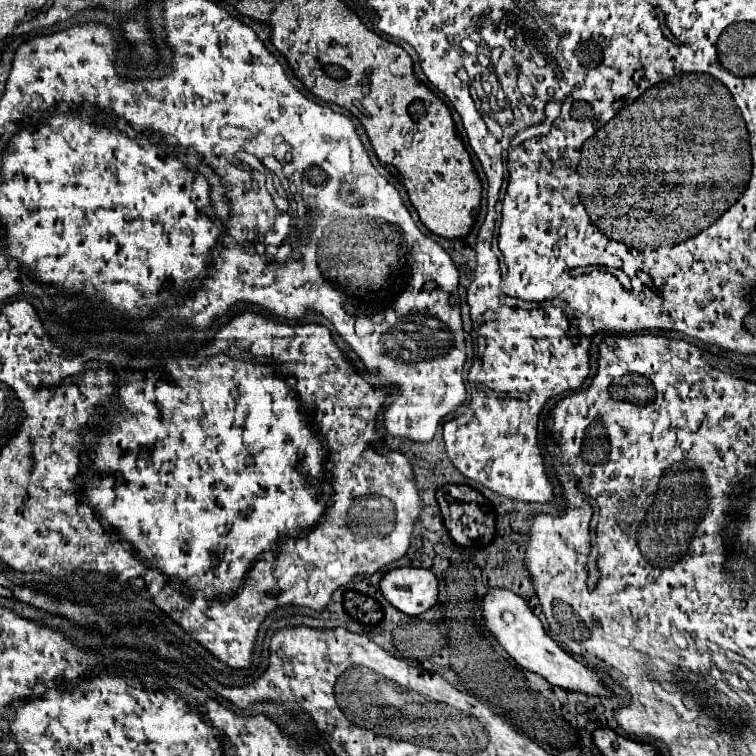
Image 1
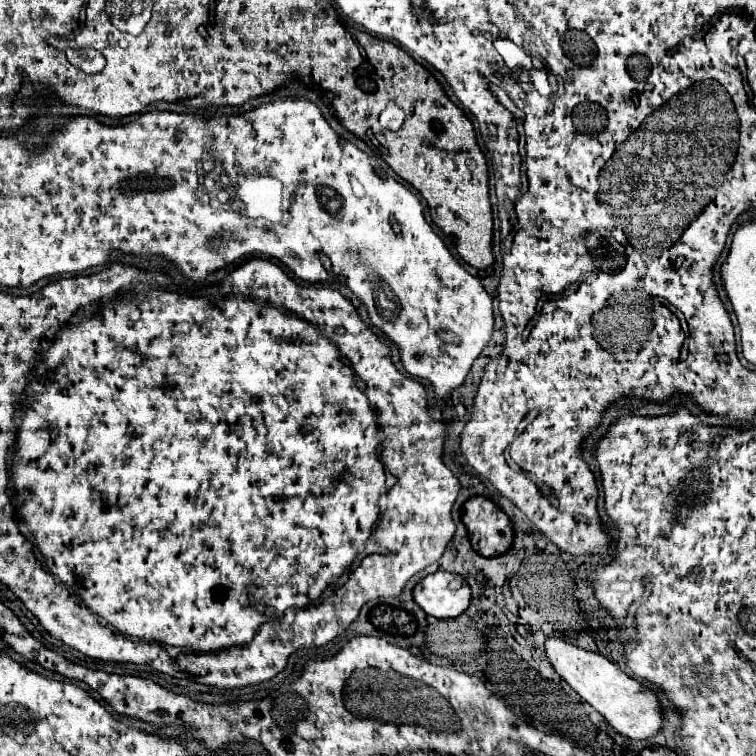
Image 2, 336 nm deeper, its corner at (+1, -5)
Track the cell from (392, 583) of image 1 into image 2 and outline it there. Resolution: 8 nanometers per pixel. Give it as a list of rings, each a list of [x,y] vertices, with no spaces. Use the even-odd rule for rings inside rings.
[[[435,572],[425,576],[413,588],[415,604],[429,616],[455,618],[467,610],[471,590],[463,576],[451,572]]]

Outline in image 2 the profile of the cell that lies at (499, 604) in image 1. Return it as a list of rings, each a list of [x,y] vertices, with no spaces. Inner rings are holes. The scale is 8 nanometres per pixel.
[[[547,638],[545,654],[555,672],[585,700],[589,702],[619,734],[631,740],[647,740],[659,732],[663,726],[661,708],[651,690],[647,690],[641,682],[629,678],[621,672],[613,662],[603,658],[601,654],[583,650],[575,644],[565,642],[563,638]]]

